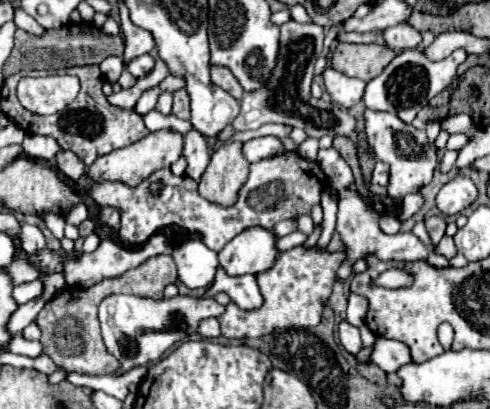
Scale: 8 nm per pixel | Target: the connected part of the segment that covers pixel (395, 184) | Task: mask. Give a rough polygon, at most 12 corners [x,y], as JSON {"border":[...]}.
{"border":[[366,109],[366,135],[390,167],[388,195],[428,185],[438,167],[424,129]]}

